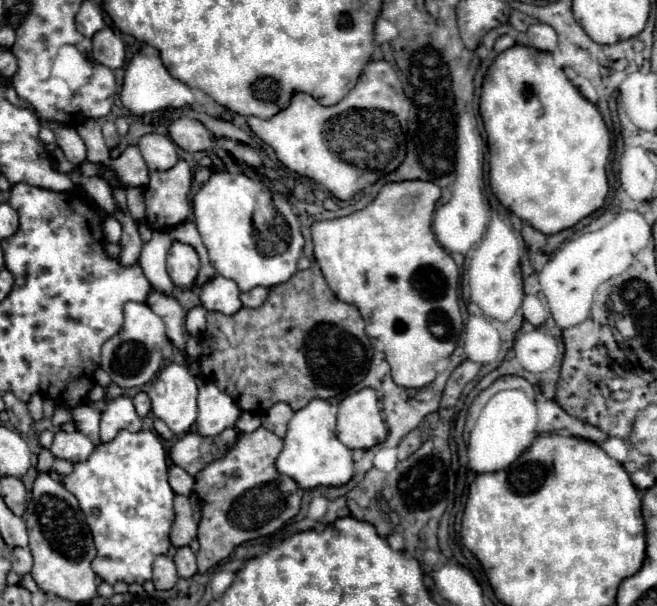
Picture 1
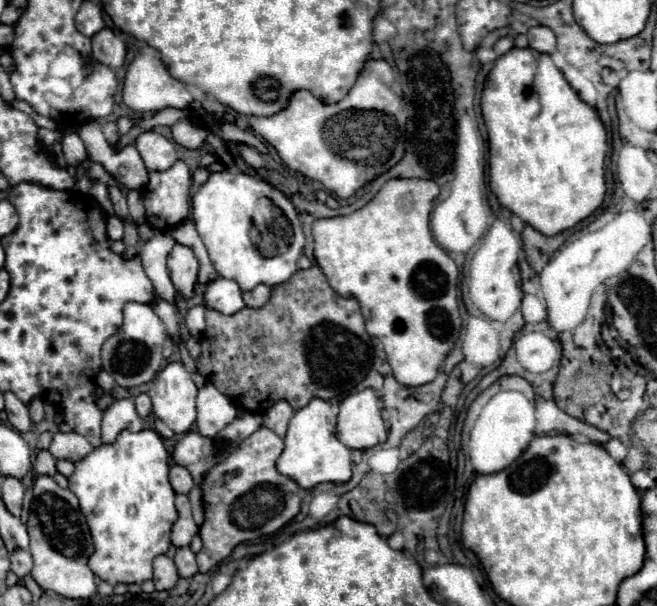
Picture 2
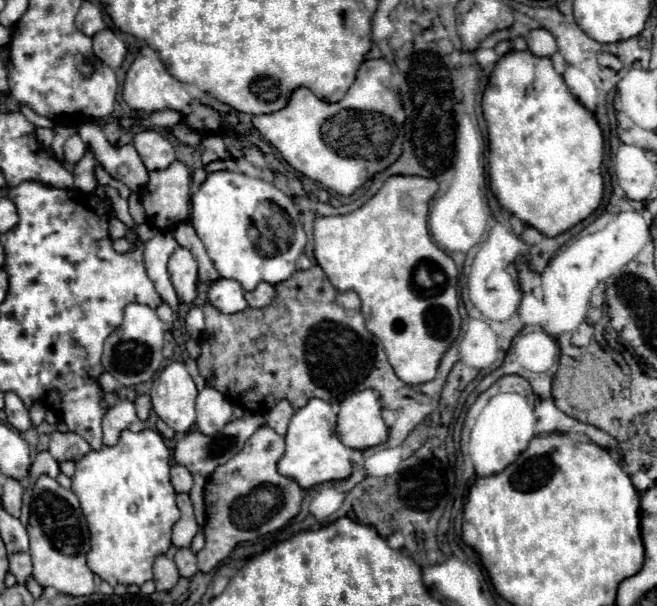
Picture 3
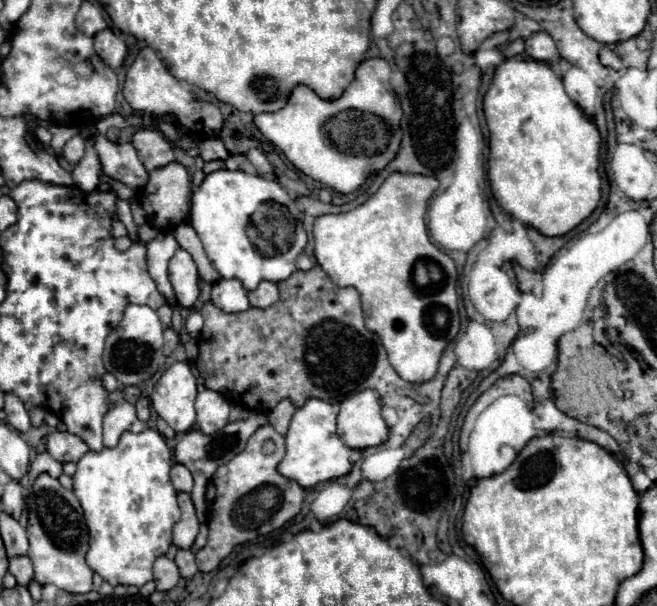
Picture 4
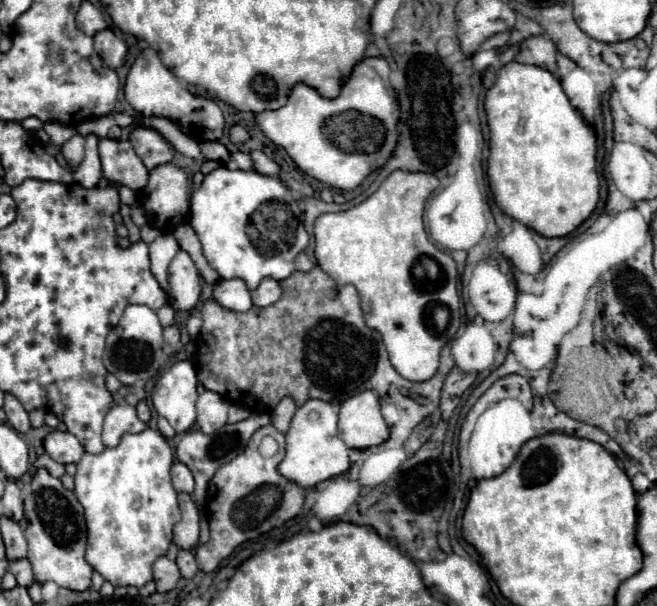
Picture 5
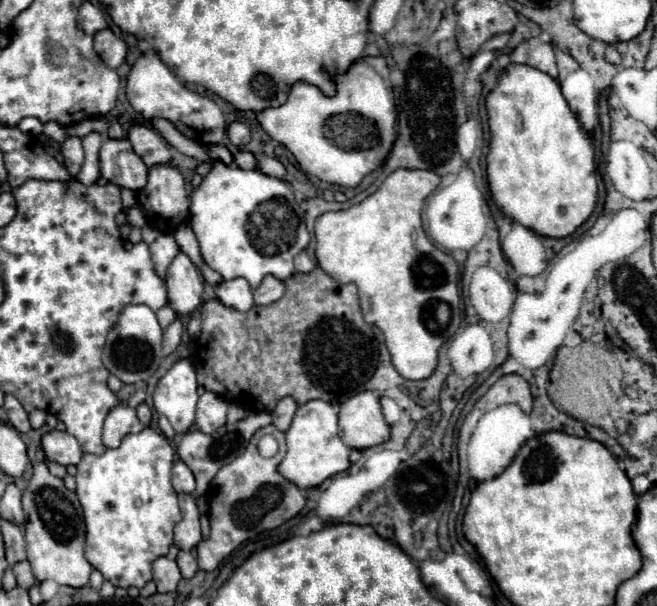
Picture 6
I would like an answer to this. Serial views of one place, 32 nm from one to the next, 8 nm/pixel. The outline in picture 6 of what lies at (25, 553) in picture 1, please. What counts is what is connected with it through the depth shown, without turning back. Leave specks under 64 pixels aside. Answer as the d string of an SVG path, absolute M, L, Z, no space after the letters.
M28 560L16 562L16 564L12 566L12 572L14 572L16 580L18 580L18 586L22 586L22 588L26 588L26 590L28 590L30 586L34 586L34 584L36 584L36 578L34 578L34 574L32 574L32 568L30 568Z

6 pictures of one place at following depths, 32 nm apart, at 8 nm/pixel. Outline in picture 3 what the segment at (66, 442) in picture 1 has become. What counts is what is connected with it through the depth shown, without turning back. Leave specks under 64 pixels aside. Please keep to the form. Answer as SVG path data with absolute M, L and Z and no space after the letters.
M54 432L50 434L50 448L48 452L58 460L72 460L72 462L78 462L82 456L86 456L90 452L90 444L74 434L74 432Z

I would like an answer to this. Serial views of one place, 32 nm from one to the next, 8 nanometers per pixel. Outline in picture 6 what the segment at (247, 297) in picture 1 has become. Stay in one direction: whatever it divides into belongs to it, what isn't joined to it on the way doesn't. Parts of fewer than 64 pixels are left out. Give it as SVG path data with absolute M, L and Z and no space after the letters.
M266 276L262 280L262 284L254 290L254 304L268 306L268 304L280 300L280 296L284 296L284 284L280 280L276 280L274 276Z

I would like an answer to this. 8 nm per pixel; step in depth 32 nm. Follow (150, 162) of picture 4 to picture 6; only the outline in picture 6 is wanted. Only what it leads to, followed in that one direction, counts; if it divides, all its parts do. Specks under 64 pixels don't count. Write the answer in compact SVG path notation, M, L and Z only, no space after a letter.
M144 124L132 126L128 132L128 140L130 140L134 152L144 160L144 164L148 168L152 168L156 164L168 164L172 158L170 144L160 136L158 130L154 130L150 126L144 126Z

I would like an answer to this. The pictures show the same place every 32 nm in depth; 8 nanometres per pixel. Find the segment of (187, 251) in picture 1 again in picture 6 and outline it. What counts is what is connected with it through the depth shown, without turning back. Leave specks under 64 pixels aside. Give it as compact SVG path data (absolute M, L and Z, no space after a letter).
M180 252L168 266L166 284L168 284L168 306L174 312L188 316L200 306L202 278L192 260L184 252Z

